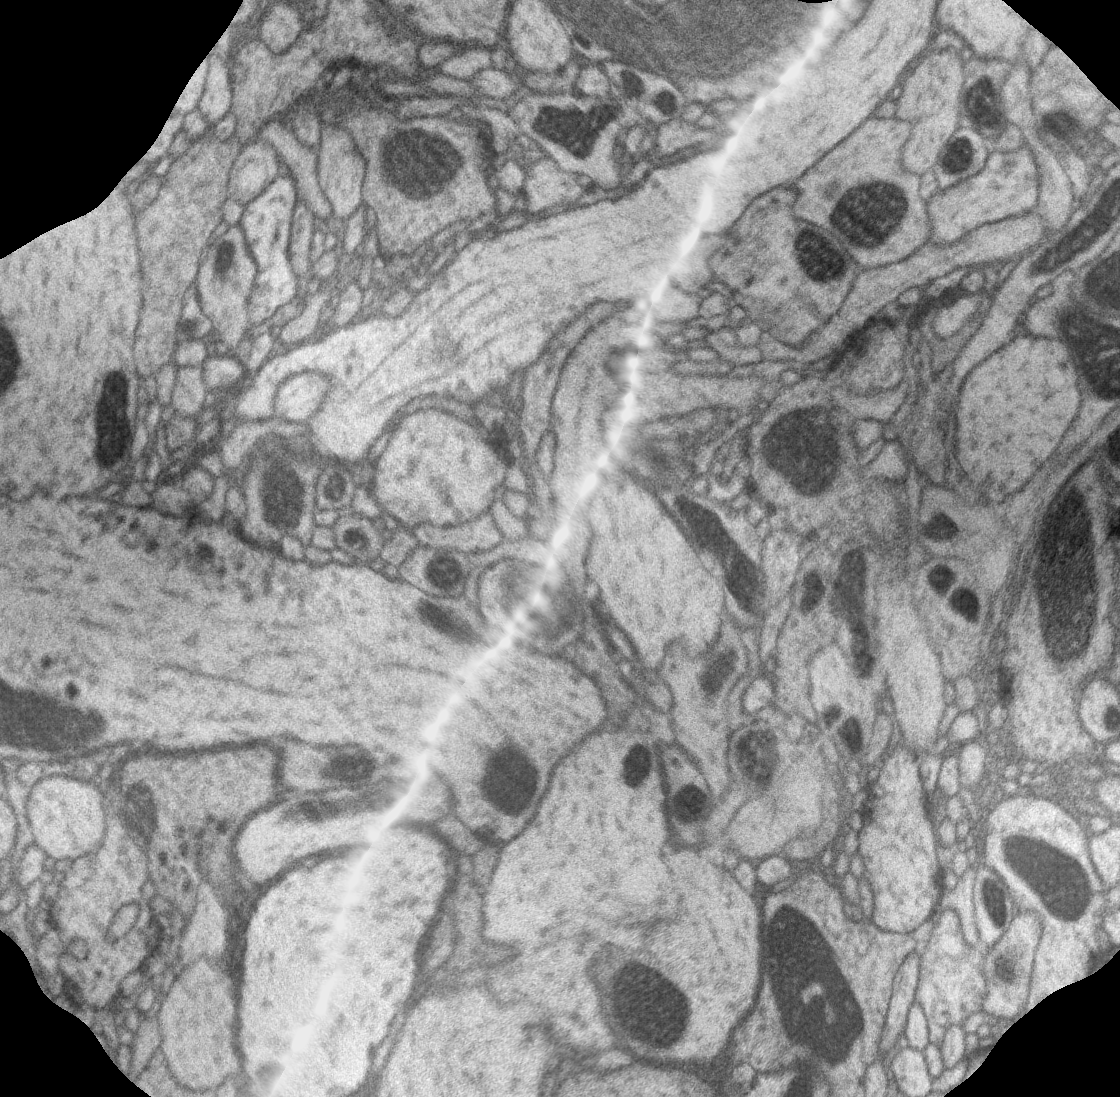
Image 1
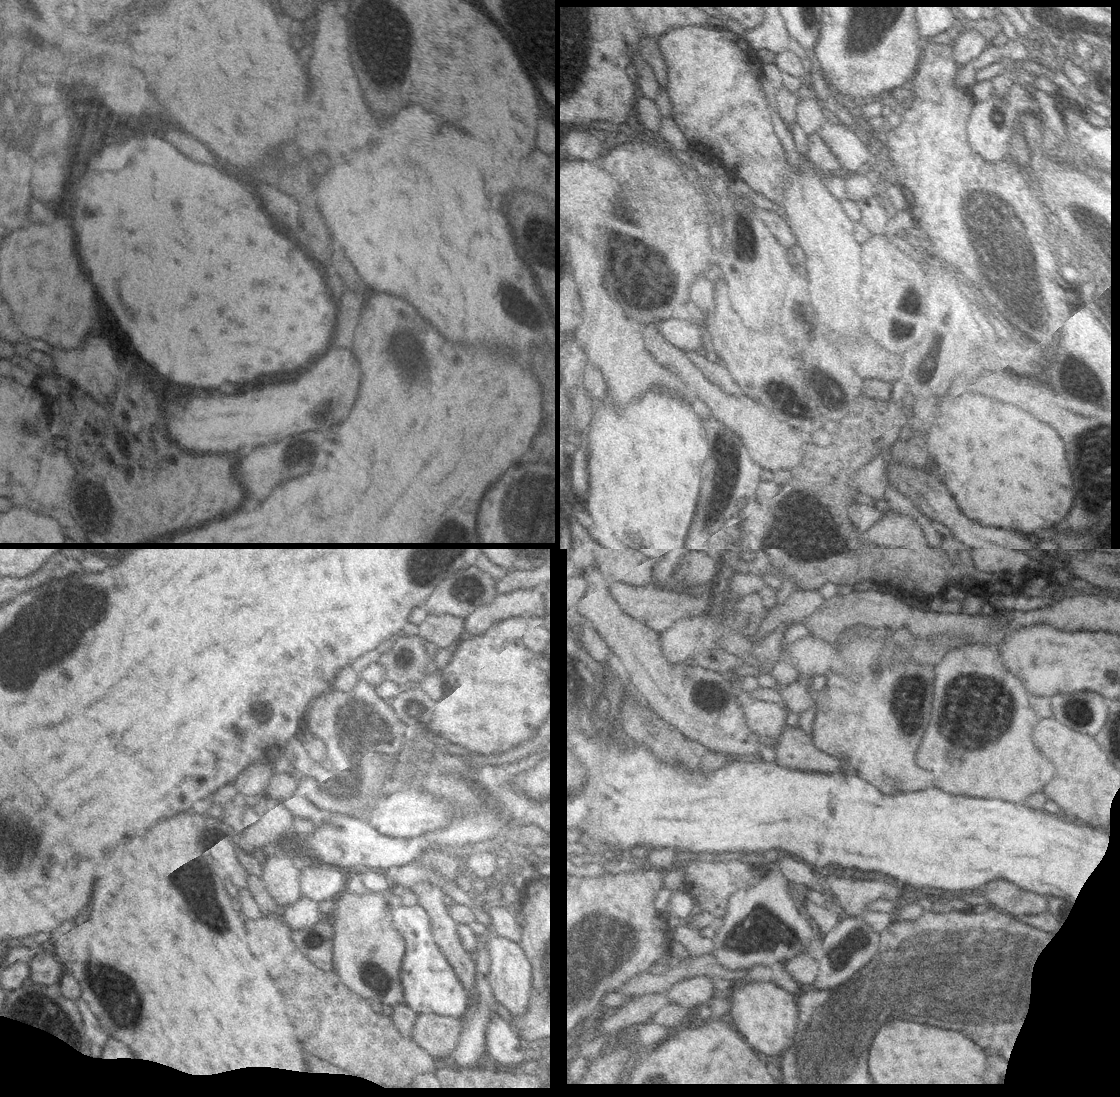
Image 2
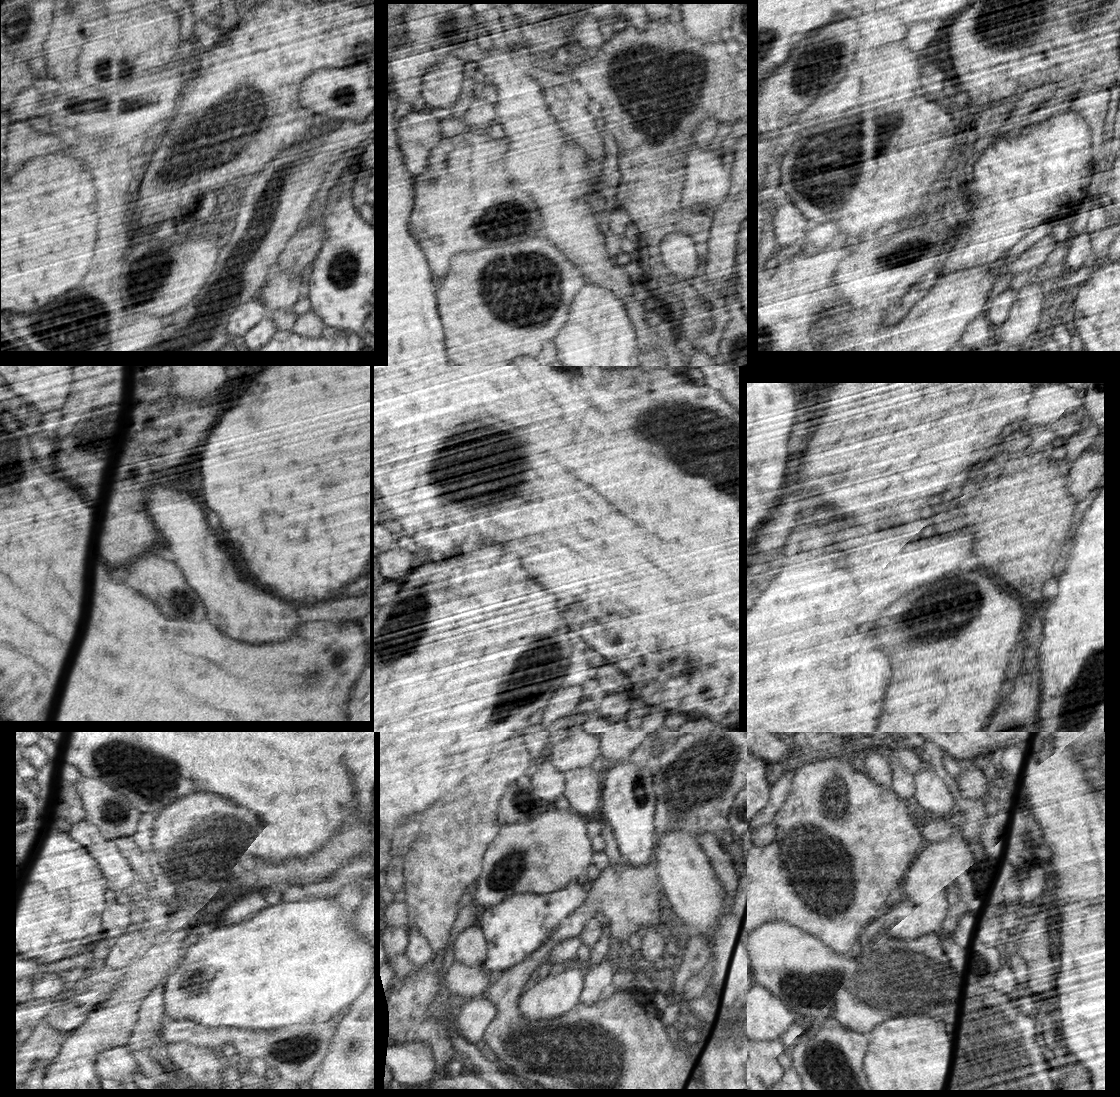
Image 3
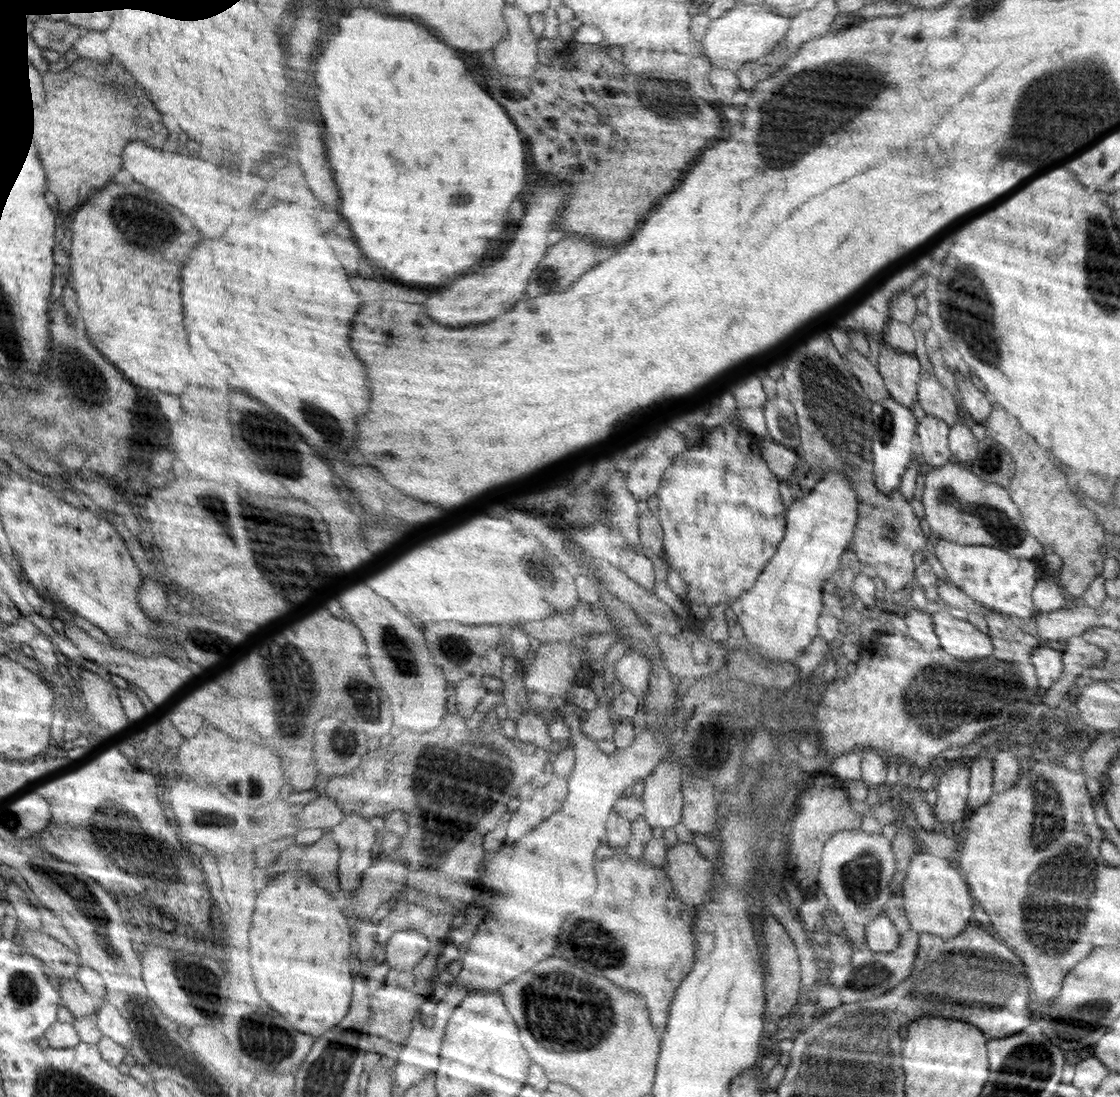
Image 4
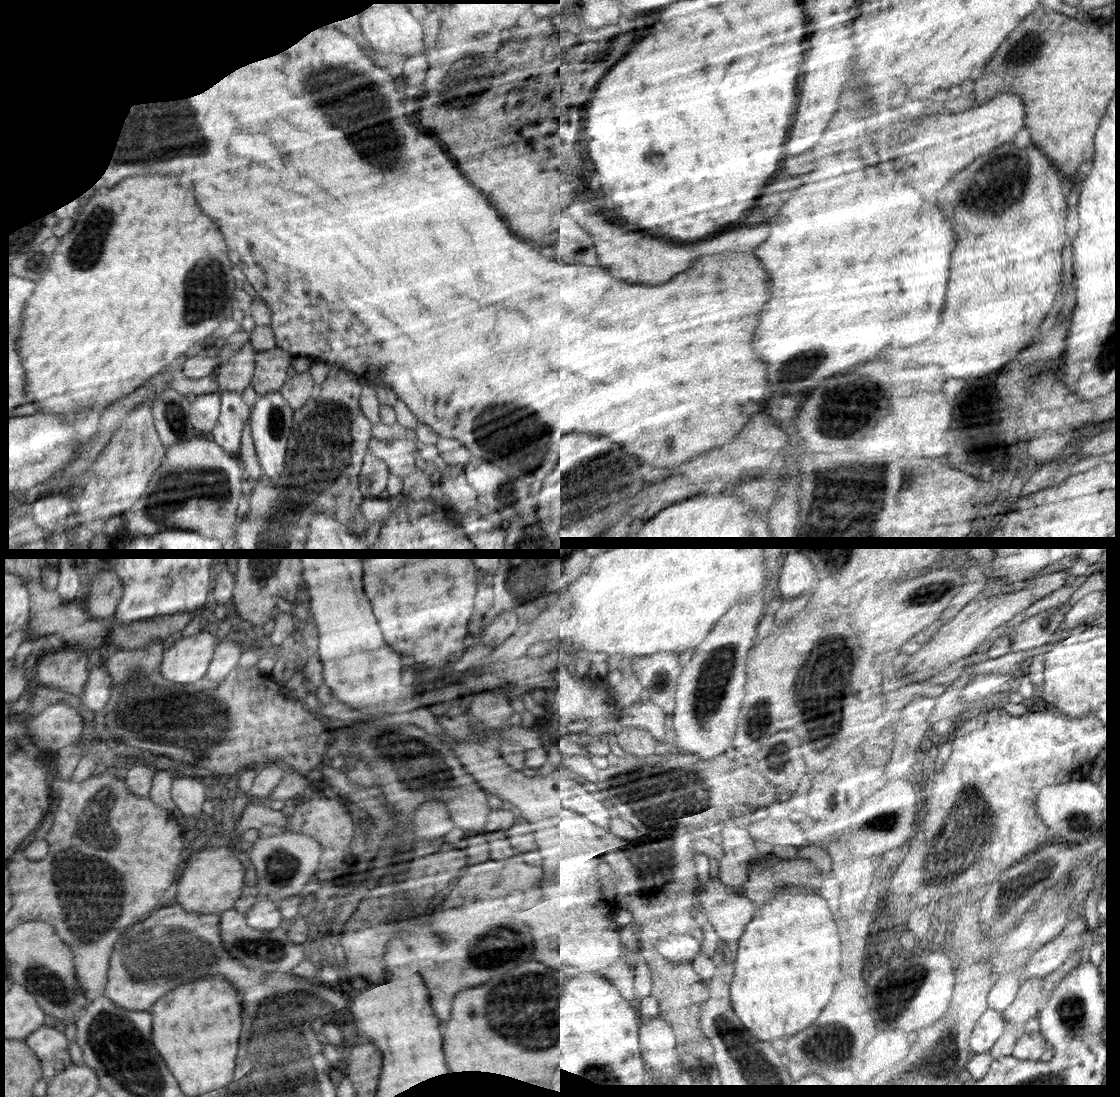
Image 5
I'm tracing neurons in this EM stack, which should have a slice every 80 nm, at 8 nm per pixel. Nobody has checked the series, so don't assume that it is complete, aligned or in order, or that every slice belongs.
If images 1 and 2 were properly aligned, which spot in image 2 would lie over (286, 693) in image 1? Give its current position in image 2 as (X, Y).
(266, 554)

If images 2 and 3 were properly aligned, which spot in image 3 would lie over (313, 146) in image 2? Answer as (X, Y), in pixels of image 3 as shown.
(839, 553)

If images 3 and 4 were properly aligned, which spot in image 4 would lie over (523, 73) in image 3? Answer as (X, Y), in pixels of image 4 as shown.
(585, 781)

